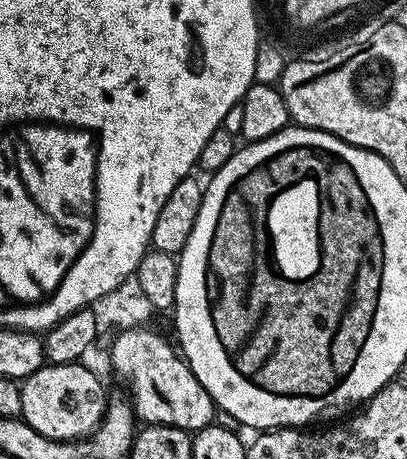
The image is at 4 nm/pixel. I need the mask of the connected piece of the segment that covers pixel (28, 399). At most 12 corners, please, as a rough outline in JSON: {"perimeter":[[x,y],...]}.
{"perimeter":[[45,364],[19,383],[21,415],[43,438],[100,425],[104,386],[84,364]]}

